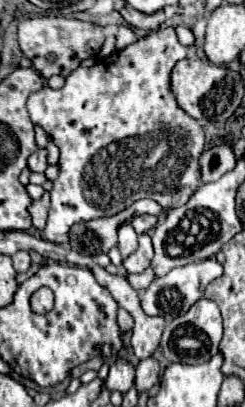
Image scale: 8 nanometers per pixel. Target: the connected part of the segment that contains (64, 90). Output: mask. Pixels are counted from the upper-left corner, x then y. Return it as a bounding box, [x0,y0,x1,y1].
[28,28,204,244]

